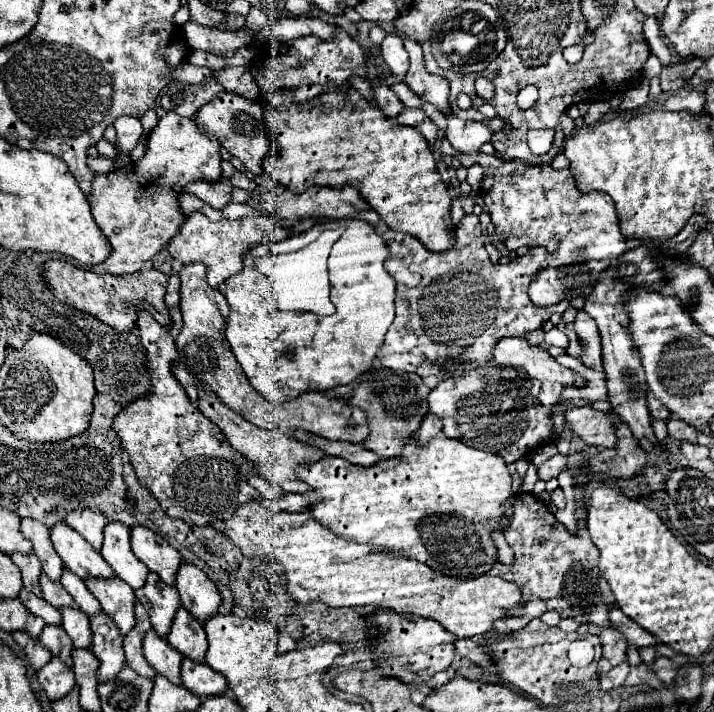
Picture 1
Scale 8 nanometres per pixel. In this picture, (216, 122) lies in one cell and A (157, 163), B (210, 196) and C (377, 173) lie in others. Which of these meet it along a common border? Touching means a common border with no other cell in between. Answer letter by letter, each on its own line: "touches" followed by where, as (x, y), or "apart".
A: touches (208, 132)
B: apart
C: touches (270, 136)

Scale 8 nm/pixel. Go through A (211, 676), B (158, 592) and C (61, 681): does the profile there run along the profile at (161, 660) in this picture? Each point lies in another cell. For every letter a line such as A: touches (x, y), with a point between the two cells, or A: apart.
A: touches (180, 670)
B: touches (158, 633)
C: apart

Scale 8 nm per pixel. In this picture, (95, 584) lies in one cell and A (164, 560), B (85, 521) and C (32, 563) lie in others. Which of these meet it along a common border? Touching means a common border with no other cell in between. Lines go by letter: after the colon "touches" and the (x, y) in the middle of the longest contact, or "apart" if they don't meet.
A: apart
B: apart
C: apart

